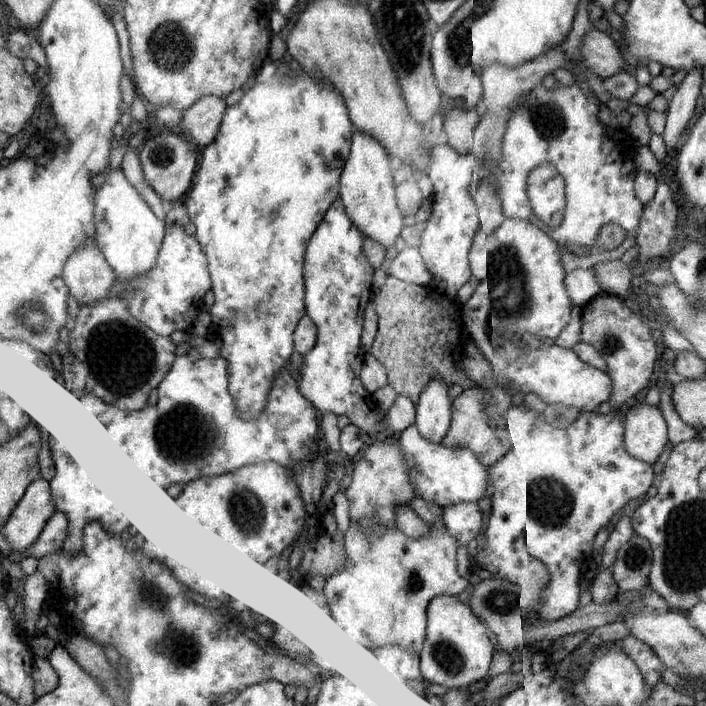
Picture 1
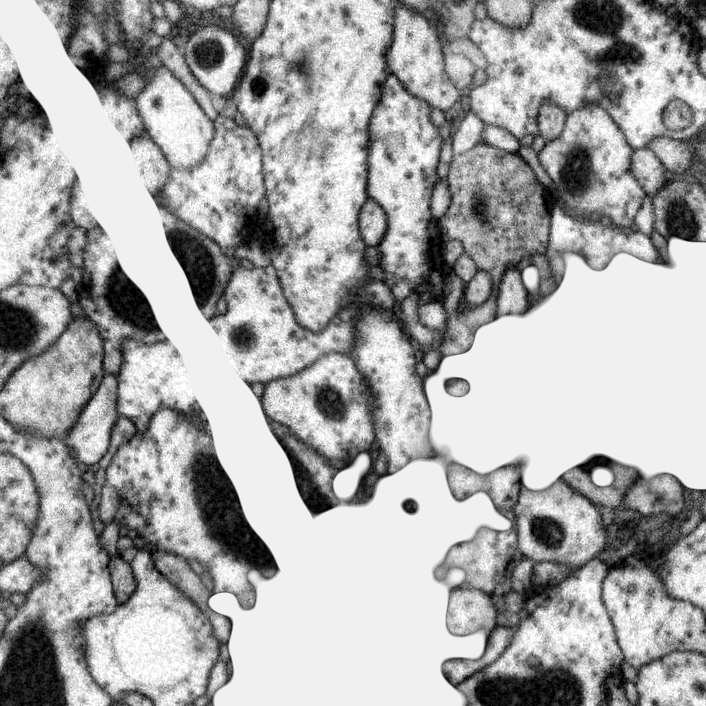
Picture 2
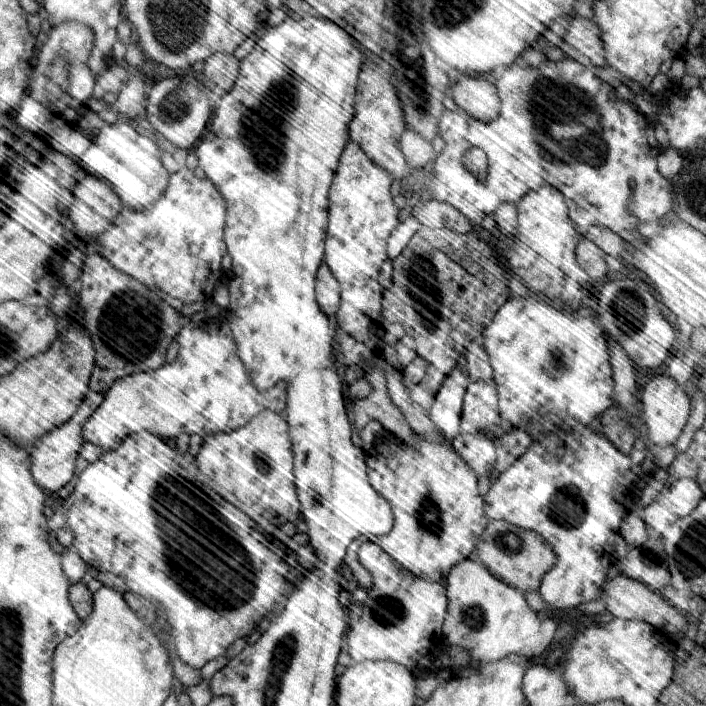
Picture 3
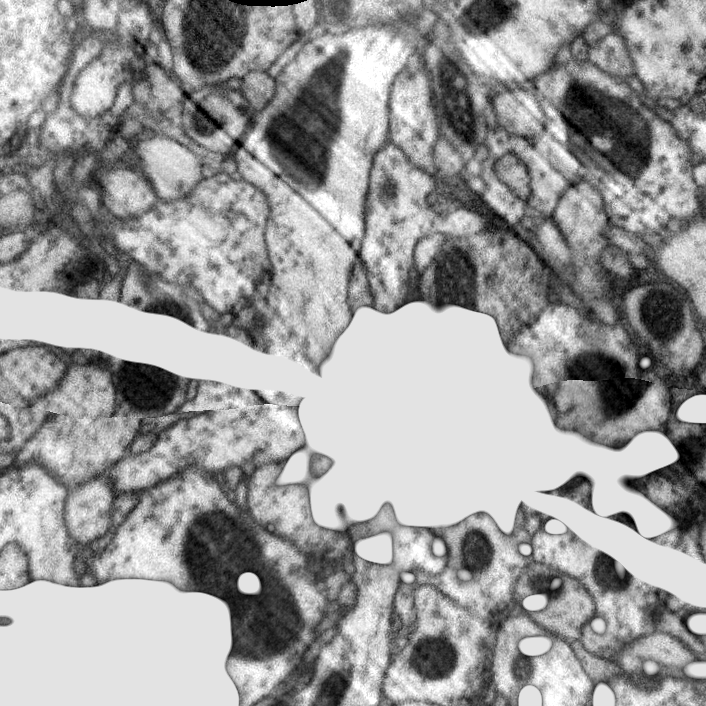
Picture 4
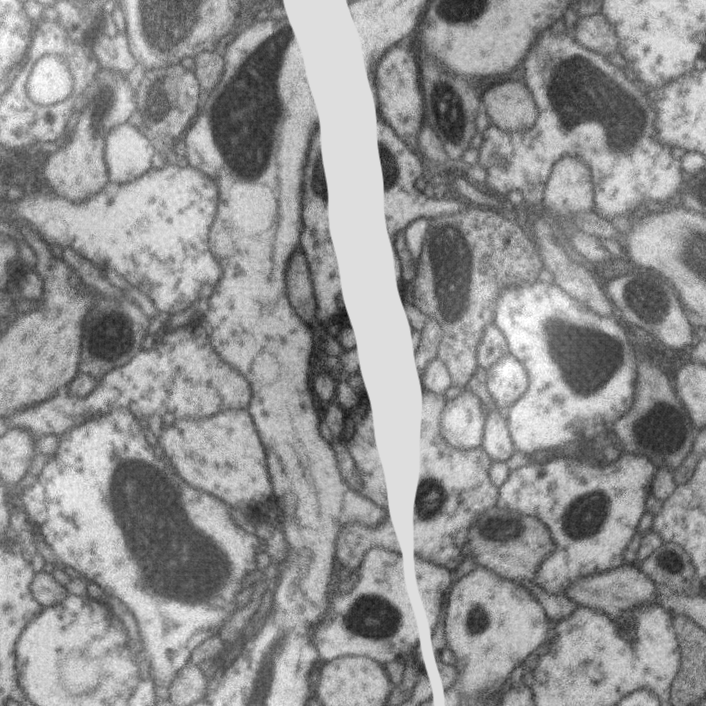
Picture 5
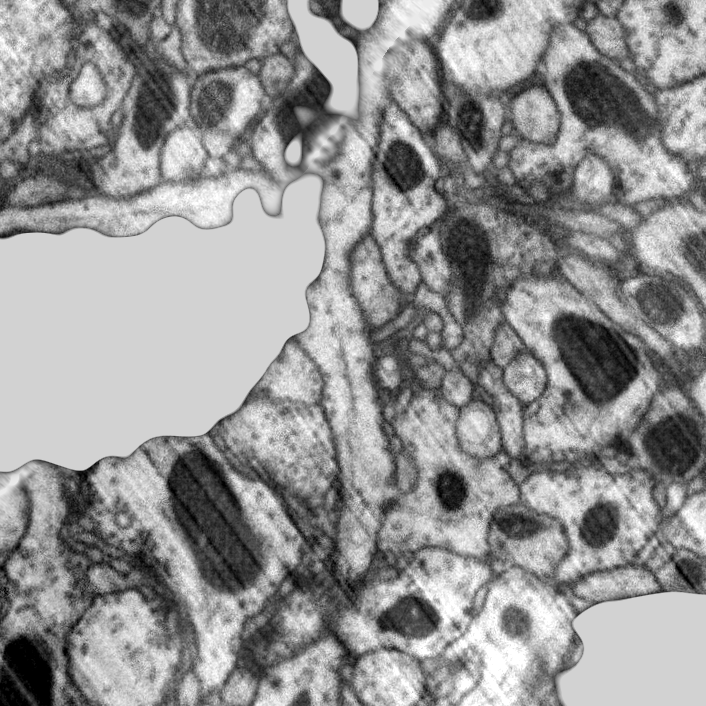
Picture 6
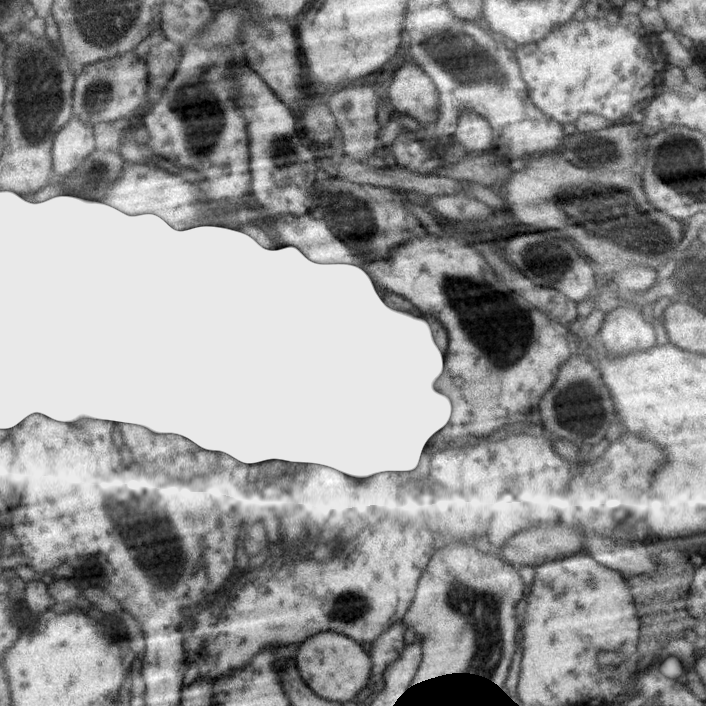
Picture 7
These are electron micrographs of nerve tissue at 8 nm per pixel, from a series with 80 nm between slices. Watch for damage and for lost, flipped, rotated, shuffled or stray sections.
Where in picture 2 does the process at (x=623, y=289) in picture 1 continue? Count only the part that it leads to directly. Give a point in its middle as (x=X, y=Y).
(x=675, y=156)

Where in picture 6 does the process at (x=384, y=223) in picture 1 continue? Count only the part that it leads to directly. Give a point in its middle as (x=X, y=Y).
(x=414, y=79)

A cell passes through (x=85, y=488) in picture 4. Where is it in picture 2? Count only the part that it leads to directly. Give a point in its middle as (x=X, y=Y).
(x=90, y=441)

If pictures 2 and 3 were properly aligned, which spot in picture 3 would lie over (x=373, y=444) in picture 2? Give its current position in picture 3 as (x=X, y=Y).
(x=303, y=514)

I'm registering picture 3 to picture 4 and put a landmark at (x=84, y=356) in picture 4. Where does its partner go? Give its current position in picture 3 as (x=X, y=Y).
(x=67, y=307)

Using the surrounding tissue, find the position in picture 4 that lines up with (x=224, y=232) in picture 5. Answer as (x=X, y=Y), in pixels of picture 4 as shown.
(x=284, y=233)

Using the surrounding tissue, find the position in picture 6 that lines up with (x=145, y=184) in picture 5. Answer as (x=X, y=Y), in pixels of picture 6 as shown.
(x=199, y=189)

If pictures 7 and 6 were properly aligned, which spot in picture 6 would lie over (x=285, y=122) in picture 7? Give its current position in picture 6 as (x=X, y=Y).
(x=409, y=134)

